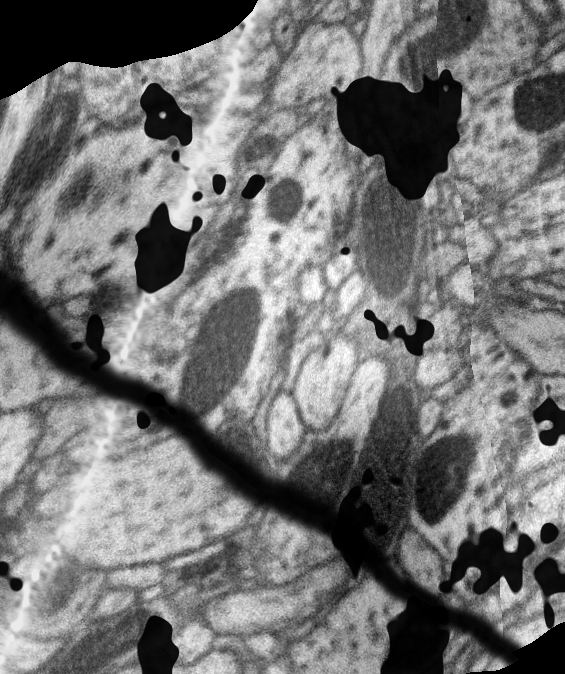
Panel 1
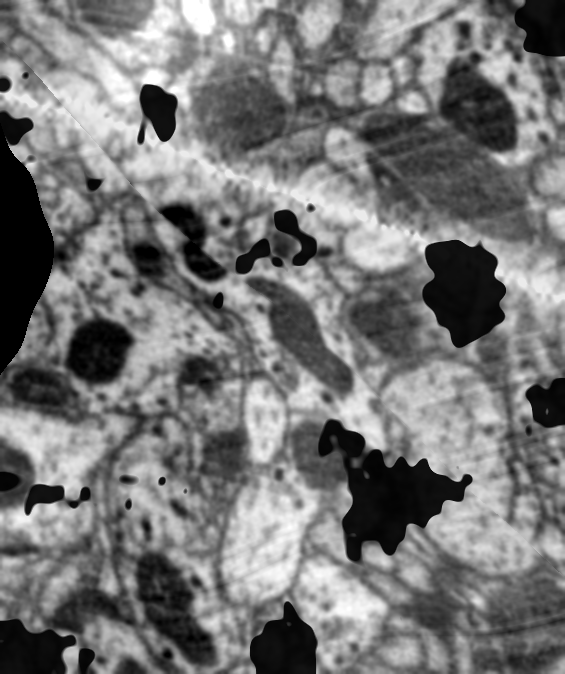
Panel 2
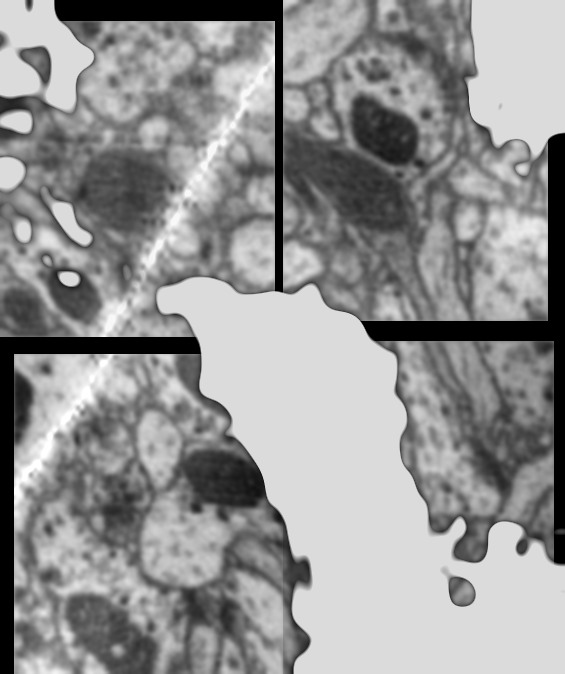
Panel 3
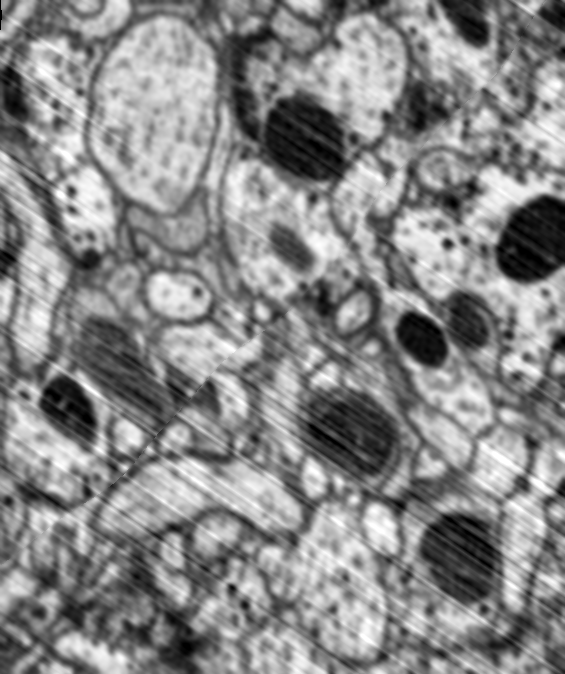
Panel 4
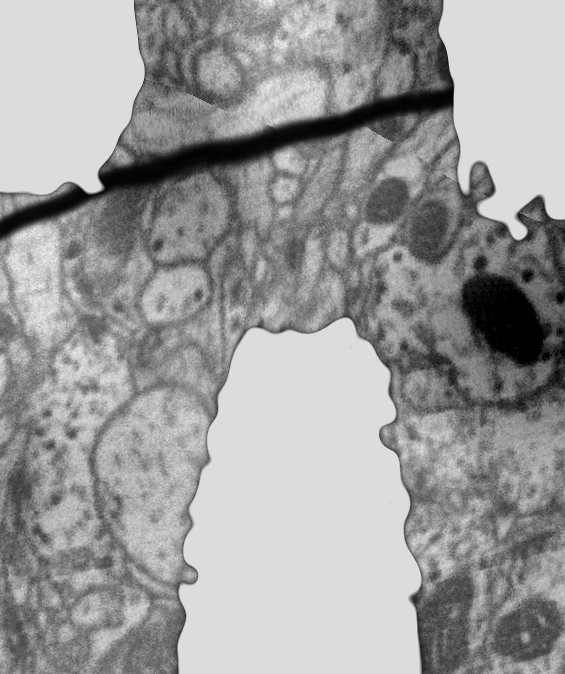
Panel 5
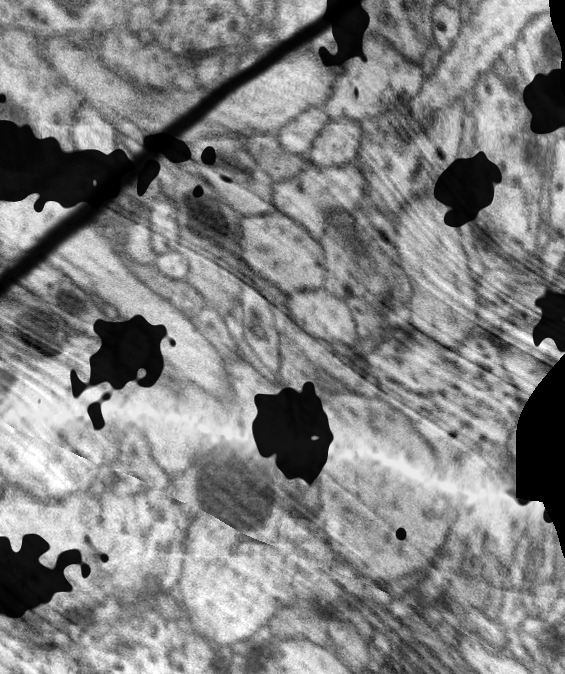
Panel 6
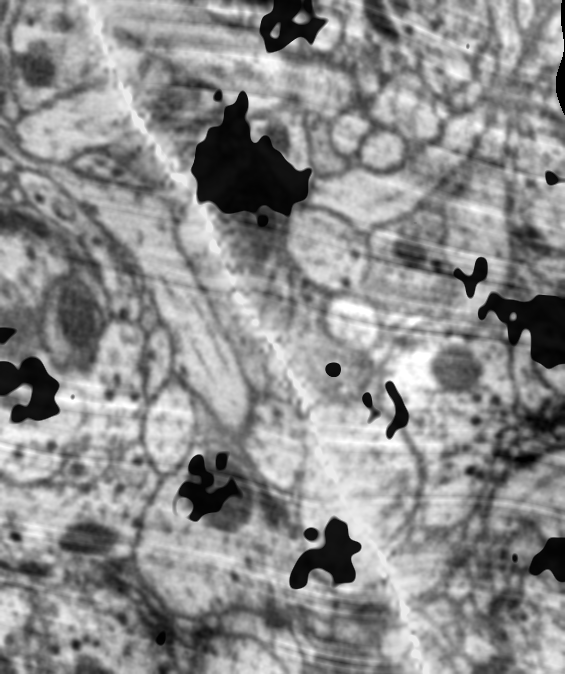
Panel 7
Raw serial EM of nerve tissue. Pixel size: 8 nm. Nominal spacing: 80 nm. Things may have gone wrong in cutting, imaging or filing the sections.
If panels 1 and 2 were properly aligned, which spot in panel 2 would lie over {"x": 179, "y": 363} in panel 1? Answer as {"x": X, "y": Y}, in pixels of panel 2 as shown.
{"x": 301, "y": 373}

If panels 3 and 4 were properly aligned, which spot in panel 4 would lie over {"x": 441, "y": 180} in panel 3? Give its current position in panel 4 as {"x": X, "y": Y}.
{"x": 27, "y": 345}

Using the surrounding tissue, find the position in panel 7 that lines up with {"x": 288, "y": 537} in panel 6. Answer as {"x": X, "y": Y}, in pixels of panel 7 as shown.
{"x": 270, "y": 549}

